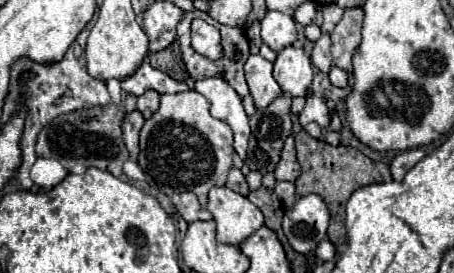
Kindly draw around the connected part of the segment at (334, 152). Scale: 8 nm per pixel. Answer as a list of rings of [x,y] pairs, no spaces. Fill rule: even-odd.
[[[299,131],[295,135],[295,147],[297,147],[297,161],[301,165],[301,177],[295,181],[297,195],[307,195],[307,193],[317,193],[325,199],[329,211],[331,211],[331,225],[329,225],[329,239],[335,245],[341,245],[347,241],[347,231],[345,231],[345,203],[351,197],[353,191],[361,189],[363,185],[371,183],[381,183],[381,181],[391,181],[389,167],[385,163],[375,163],[369,157],[365,157],[361,151],[339,145],[333,147],[325,141],[313,139],[307,131]]]

